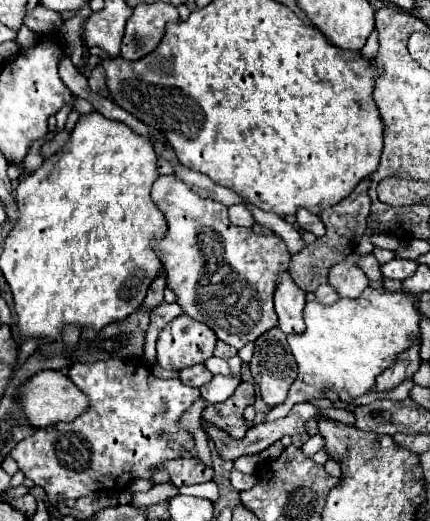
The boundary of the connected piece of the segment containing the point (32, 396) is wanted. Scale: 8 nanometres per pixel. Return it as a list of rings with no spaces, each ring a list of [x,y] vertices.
[[[44,370],[44,372],[38,372],[34,378],[30,378],[22,386],[20,408],[24,410],[28,422],[34,428],[46,428],[56,422],[72,422],[82,412],[86,412],[90,408],[90,404],[88,404],[88,398],[84,396],[84,392],[80,392],[80,388],[76,388],[76,384],[72,384],[72,380],[64,372]]]

